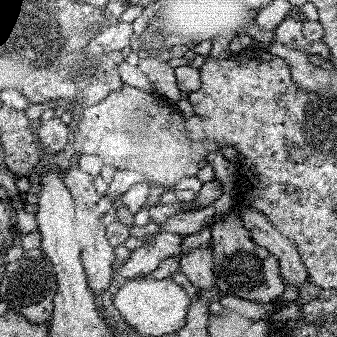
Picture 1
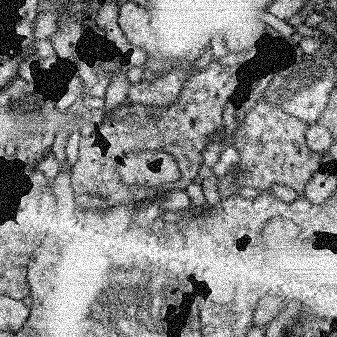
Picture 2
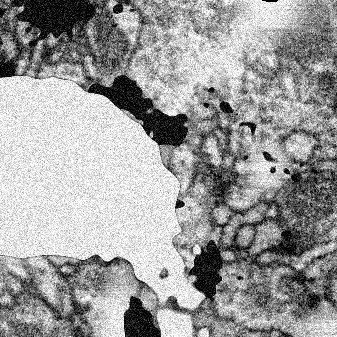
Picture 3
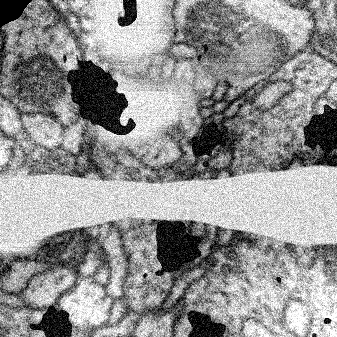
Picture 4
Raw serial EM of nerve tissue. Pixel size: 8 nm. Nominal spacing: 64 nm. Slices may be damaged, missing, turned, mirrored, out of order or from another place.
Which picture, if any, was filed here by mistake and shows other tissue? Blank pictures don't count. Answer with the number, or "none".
none

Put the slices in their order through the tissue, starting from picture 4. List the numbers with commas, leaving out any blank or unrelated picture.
4, 2, 3, 1

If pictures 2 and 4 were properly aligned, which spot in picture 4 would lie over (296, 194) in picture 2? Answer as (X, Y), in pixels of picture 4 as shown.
(284, 289)

